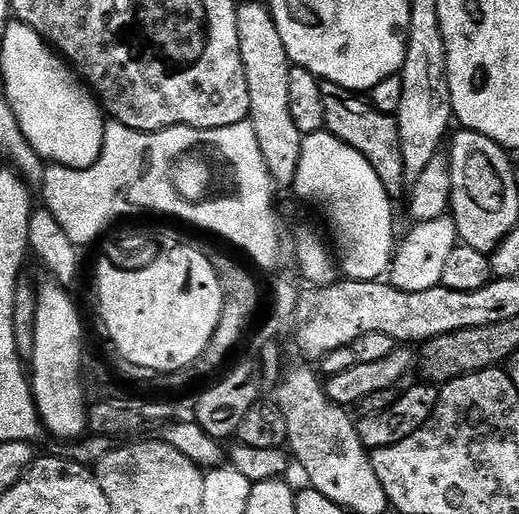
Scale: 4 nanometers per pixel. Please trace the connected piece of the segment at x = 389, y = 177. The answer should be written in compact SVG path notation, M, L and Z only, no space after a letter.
M339 96L343 98L325 97L326 131L337 136L349 148L361 152L369 164L373 164L373 172L385 184L385 192L392 198L398 199L398 194L405 190L407 177L405 176L405 164L401 160L401 140L399 139L398 121L390 114L382 114L371 107L370 101L359 96Z

